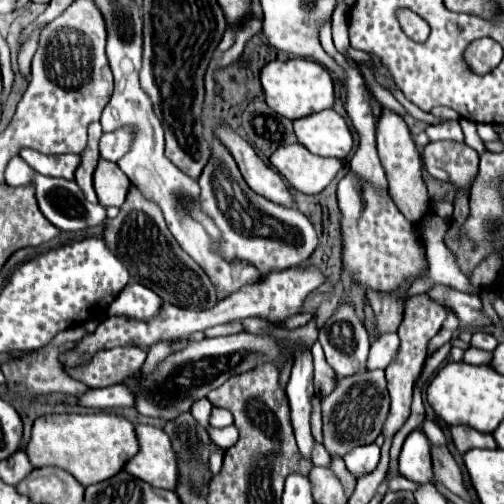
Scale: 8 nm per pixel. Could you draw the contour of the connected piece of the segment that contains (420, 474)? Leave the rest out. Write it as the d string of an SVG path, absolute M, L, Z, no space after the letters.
M422 428L412 430L402 446L400 452L400 474L408 480L426 484L432 482L432 454L430 454L430 440L422 432Z

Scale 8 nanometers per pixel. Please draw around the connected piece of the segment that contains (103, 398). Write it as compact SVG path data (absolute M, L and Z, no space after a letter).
M116 384L116 386L108 386L108 388L88 388L88 392L76 396L80 406L86 408L118 408L118 406L132 406L134 404L134 396L132 390L124 384Z

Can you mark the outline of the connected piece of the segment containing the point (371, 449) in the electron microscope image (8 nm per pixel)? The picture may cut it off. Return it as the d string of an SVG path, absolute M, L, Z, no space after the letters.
M366 444L366 446L354 448L352 452L348 452L344 456L346 468L356 476L364 476L364 474L372 472L376 468L378 460L380 460L380 448L376 444Z

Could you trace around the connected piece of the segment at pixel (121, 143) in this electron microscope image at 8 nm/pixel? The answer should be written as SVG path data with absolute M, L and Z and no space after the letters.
M122 126L116 132L108 132L100 138L100 156L110 162L118 162L134 142L134 126Z

